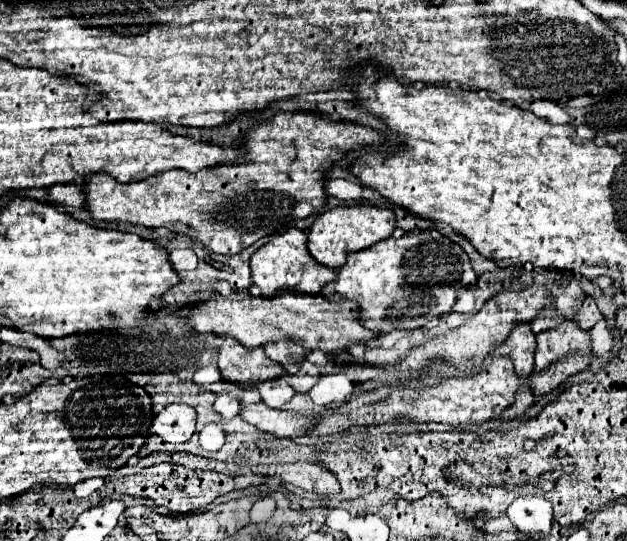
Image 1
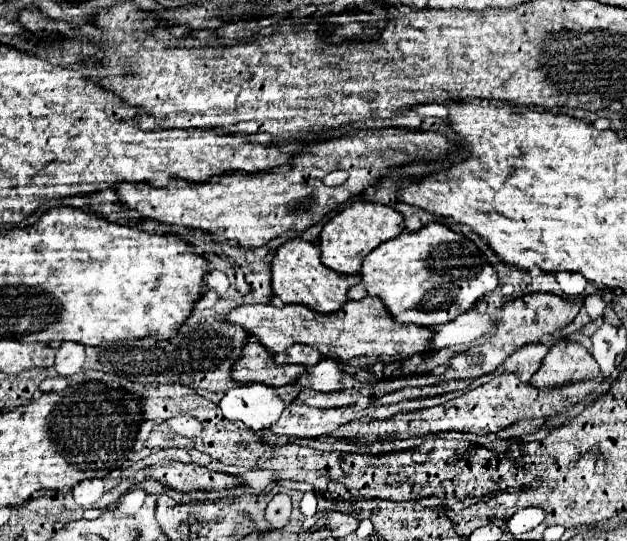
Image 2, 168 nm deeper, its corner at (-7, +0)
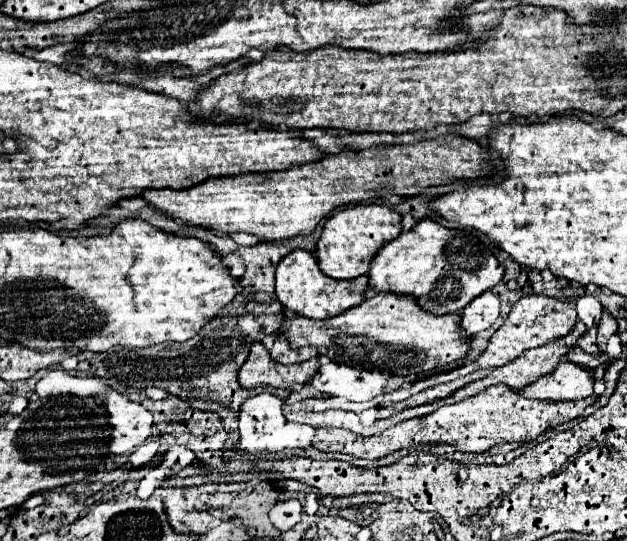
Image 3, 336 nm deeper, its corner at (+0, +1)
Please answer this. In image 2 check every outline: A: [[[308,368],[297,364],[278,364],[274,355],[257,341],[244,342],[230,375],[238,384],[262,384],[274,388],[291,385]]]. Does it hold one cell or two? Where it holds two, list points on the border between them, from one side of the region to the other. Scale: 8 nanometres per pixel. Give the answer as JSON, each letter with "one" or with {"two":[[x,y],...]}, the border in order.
{"A":"one"}

